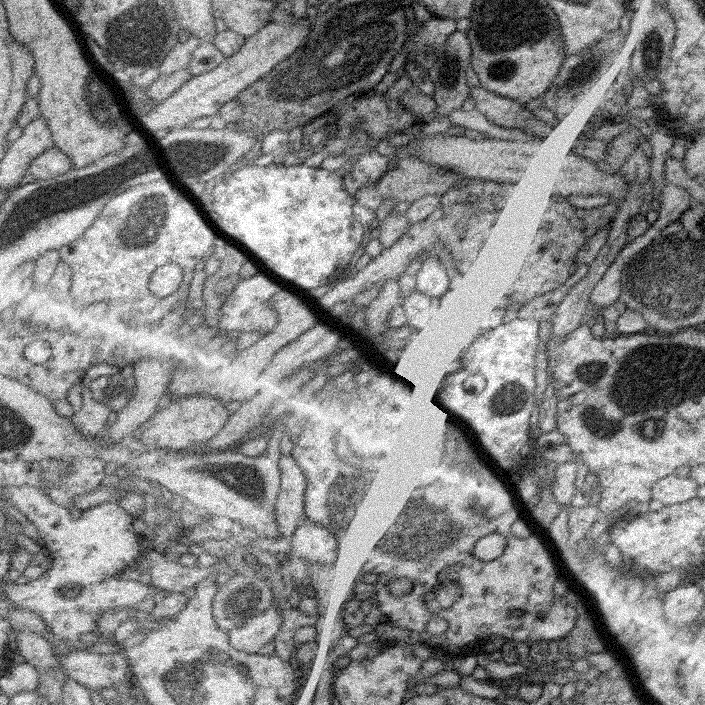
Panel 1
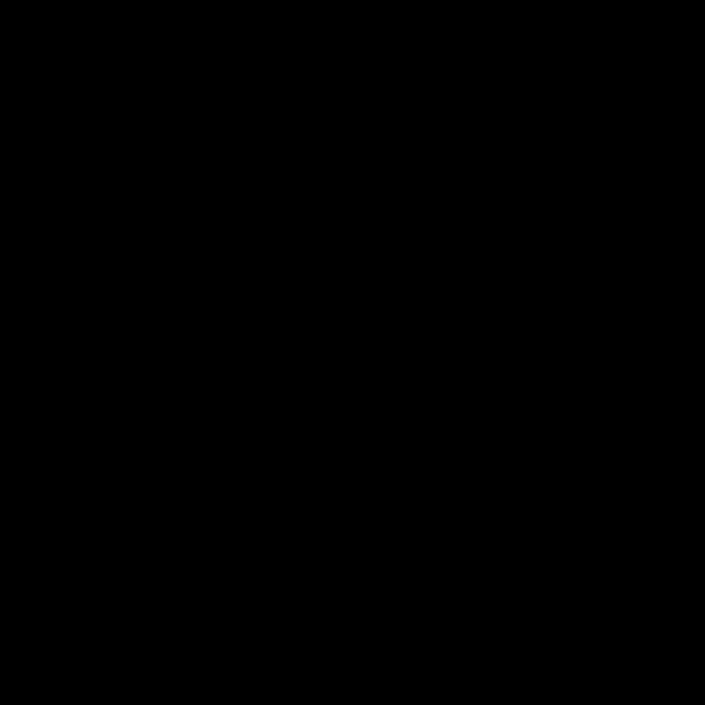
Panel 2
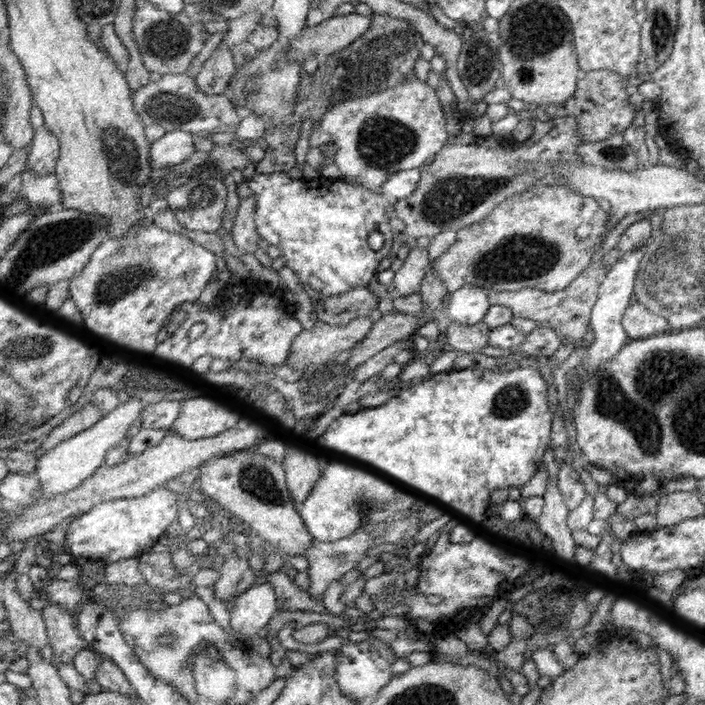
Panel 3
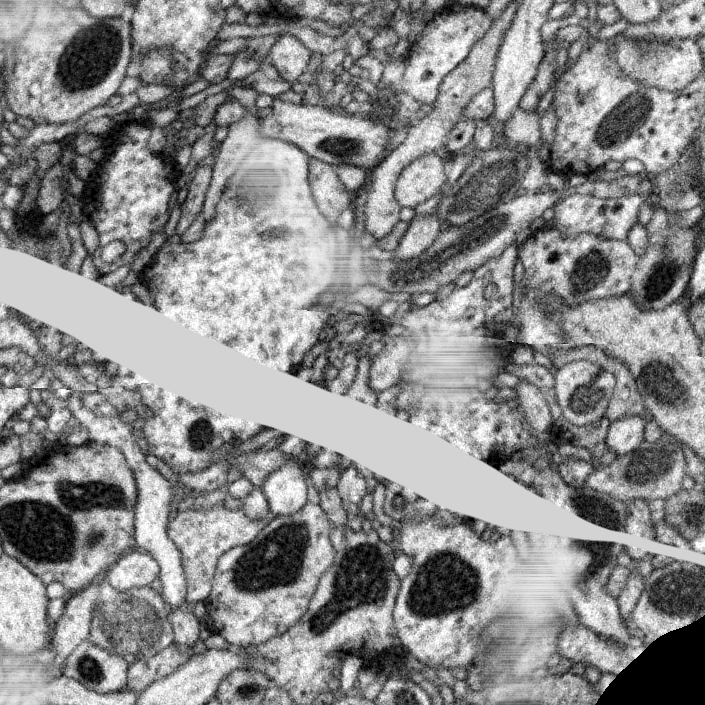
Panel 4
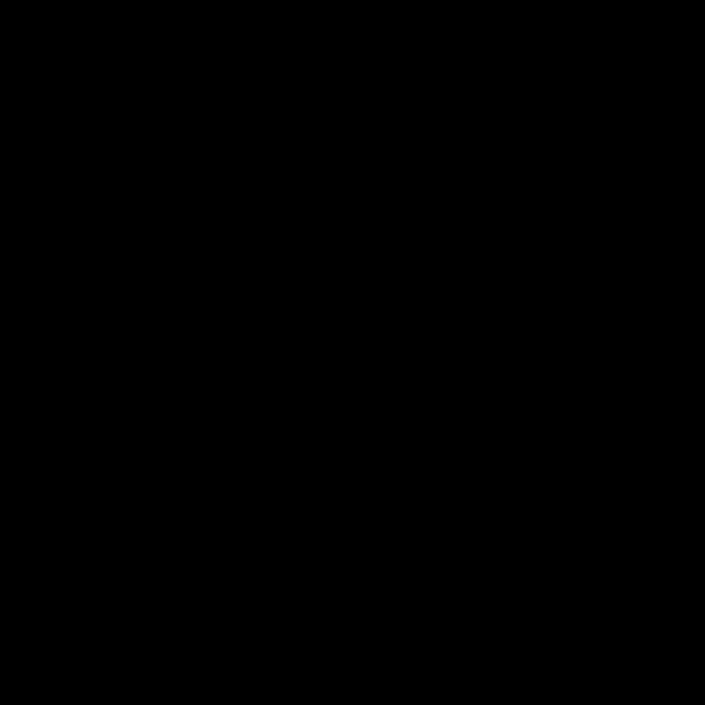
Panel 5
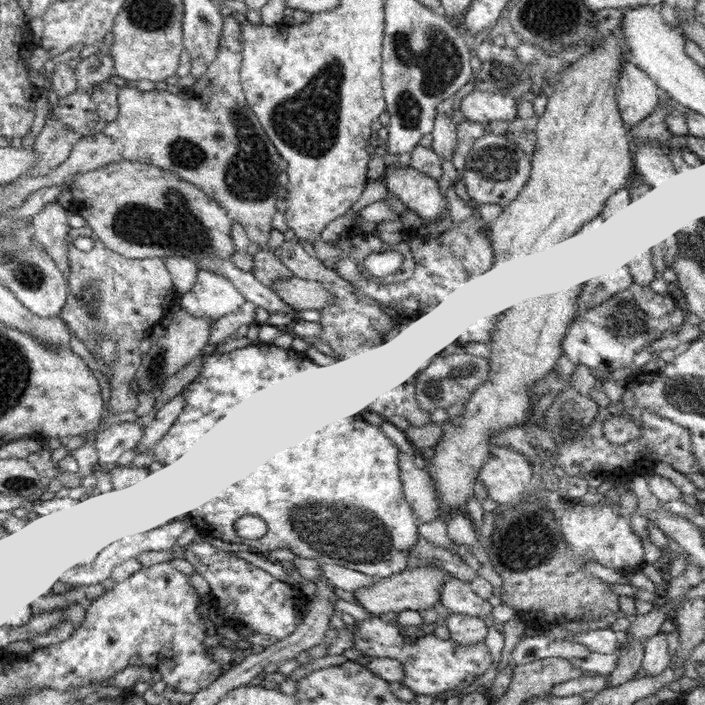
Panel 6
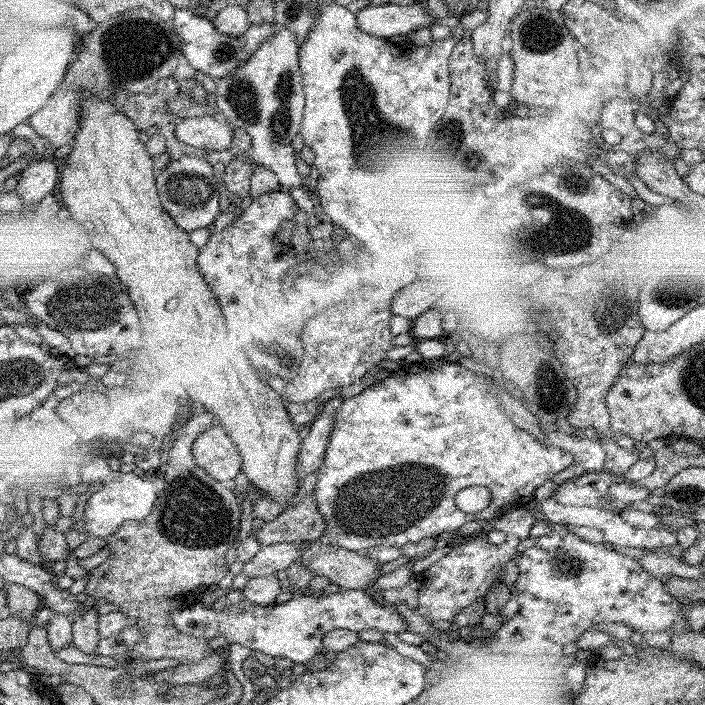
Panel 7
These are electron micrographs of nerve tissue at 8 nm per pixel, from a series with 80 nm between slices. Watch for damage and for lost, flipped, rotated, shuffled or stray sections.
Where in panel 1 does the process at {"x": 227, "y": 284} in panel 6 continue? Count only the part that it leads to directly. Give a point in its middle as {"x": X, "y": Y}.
{"x": 431, "y": 279}

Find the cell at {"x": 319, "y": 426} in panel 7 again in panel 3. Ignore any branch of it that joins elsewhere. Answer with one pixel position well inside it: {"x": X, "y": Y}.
{"x": 302, "y": 470}

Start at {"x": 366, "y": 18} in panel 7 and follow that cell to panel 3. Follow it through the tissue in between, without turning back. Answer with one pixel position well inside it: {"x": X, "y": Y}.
{"x": 338, "y": 33}

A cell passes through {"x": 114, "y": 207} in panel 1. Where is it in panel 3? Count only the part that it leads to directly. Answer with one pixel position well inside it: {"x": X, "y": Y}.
{"x": 129, "y": 290}

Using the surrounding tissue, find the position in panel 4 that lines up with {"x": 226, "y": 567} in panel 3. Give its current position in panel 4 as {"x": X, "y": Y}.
{"x": 331, "y": 70}

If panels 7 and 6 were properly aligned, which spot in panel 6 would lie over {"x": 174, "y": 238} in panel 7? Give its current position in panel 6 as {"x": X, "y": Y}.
{"x": 512, "y": 213}

